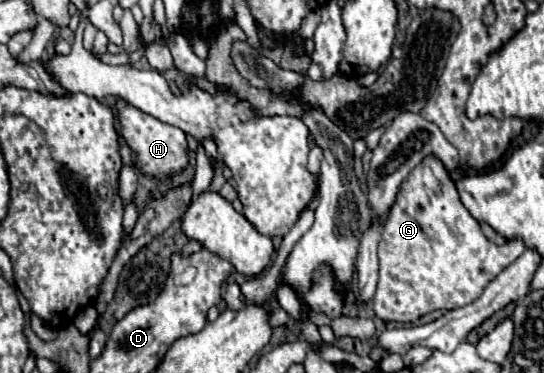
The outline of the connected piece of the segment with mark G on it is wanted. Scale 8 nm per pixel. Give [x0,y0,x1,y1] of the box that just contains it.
[372,155,524,323]

